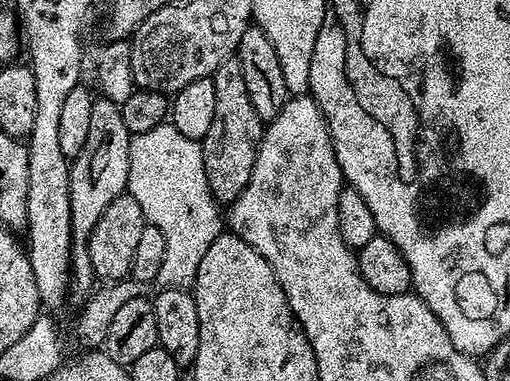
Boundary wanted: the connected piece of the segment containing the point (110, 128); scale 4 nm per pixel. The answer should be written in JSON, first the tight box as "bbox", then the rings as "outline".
{"bbox":[69,98,131,288],"outline":[[[108,98],[96,101],[91,110],[89,129],[85,144],[80,152],[72,157],[69,166],[69,197],[71,198],[71,226],[73,227],[73,255],[71,257],[71,280],[74,285],[89,288],[95,284],[91,258],[89,257],[89,235],[109,206],[129,187],[129,142],[131,133],[121,117],[121,109]]]}

